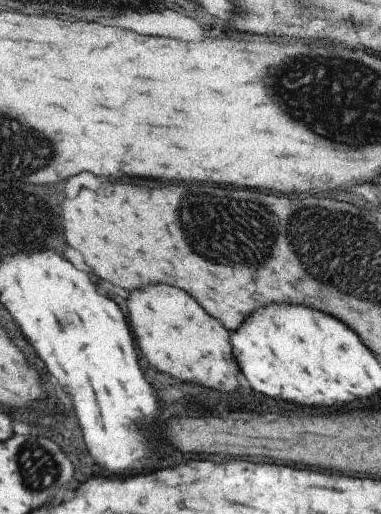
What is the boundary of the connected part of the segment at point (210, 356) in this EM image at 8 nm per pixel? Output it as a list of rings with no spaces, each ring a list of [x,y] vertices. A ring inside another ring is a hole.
[[[154,285],[142,291],[132,291],[126,307],[136,347],[154,369],[176,381],[194,383],[218,393],[233,393],[240,388],[238,365],[230,349],[228,331],[220,321],[206,315],[190,295],[168,285]]]

